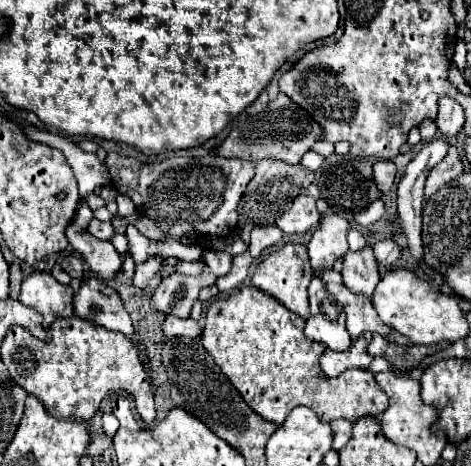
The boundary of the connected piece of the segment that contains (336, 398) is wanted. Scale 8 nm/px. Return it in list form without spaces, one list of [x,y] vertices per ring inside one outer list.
[[[242,287],[230,297],[216,299],[208,305],[206,325],[200,337],[204,349],[214,357],[222,373],[228,375],[250,409],[276,425],[282,425],[298,405],[314,409],[322,421],[338,417],[356,421],[366,415],[382,415],[388,399],[374,381],[374,375],[368,369],[346,369],[336,379],[322,375],[318,357],[326,345],[306,339],[302,331],[304,319],[300,315],[258,287]]]

